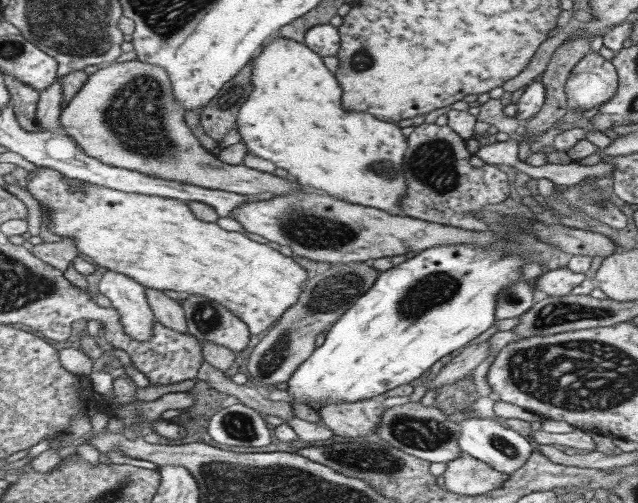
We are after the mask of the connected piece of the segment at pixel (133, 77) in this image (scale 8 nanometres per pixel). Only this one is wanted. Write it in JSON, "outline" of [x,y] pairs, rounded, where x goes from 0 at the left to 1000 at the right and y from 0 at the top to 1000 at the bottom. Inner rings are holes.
{"outline":[[[212,117],[180,123],[138,151],[125,181],[99,211],[94,245],[97,262],[119,280],[136,310],[169,330],[397,392],[409,384],[433,392],[476,378],[456,352],[445,358],[381,326],[351,326],[313,286],[295,254],[288,227],[288,213],[273,197],[263,141]]]}

